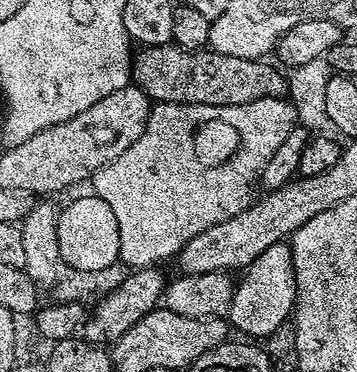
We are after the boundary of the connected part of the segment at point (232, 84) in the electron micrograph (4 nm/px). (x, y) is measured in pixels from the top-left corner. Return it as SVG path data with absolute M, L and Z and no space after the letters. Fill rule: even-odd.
M171 42L157 47L141 46L132 60L131 82L141 87L148 98L156 103L229 107L246 105L259 99L287 96L289 83L285 72L279 66L276 67L271 67L264 59L226 57L226 53L218 53L211 49L187 51Z

